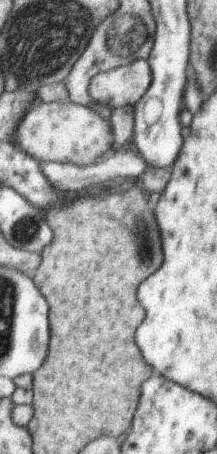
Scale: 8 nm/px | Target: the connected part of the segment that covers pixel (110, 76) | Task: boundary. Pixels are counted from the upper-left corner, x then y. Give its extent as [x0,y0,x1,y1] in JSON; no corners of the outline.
[88,59,152,108]

